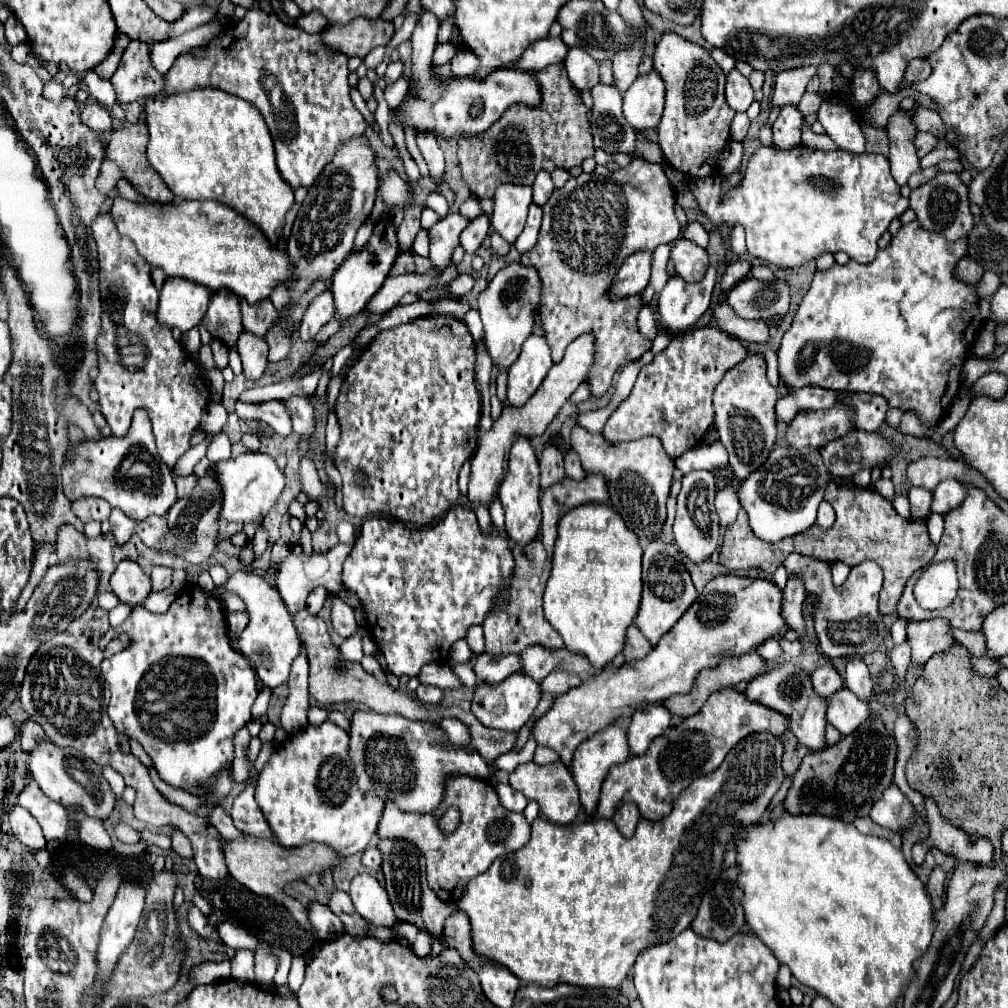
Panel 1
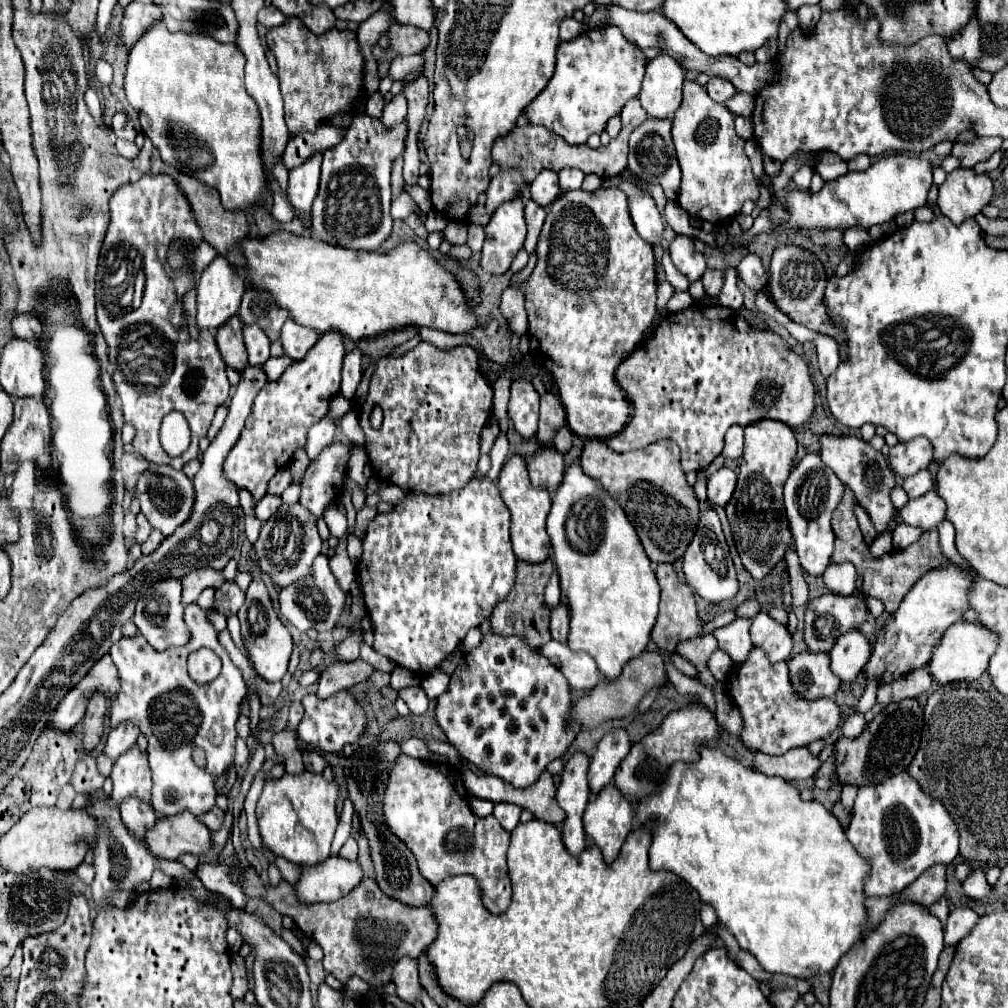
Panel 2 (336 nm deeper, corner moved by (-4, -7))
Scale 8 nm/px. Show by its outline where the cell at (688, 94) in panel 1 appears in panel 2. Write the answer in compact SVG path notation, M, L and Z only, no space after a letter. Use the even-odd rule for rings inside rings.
M685 80L683 102L673 116L673 144L683 172L677 202L695 218L711 224L721 224L737 214L745 200L759 200L759 182L751 172L751 162L745 154L745 140L735 134L733 112L709 98L697 80Z

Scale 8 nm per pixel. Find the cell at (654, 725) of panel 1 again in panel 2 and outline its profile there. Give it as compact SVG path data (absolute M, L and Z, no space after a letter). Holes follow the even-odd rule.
M615 728L601 738L589 766L589 786L593 794L597 794L613 780L619 762L625 760L629 750L631 750L631 738L625 728Z

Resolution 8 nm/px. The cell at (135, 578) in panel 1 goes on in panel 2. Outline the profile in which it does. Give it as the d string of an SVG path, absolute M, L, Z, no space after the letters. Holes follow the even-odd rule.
M179 580L161 582L149 592L149 596L141 598L137 602L133 622L139 628L139 632L147 638L147 642L157 650L165 650L169 646L185 644L189 632L185 632L185 624L183 624L183 604L179 598Z

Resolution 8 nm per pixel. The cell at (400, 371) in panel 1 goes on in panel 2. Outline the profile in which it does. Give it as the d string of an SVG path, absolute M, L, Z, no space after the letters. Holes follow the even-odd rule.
M419 342L413 350L405 352L403 356L399 358L381 358L377 362L377 368L371 376L371 382L369 382L369 394L367 394L367 400L365 404L361 406L359 410L359 426L365 434L365 452L369 456L369 462L371 462L371 468L373 468L373 476L377 478L377 482L381 484L395 484L407 492L423 492L423 494L429 494L429 496L435 496L435 494L449 494L453 490L461 490L465 484L471 482L471 478L477 474L477 460L479 460L479 436L481 436L481 430L483 426L489 422L491 418L491 408L493 408L493 388L491 384L483 378L483 374L479 372L479 364L477 364L477 352L471 348L471 346L455 346L455 348L439 348L431 342ZM379 404L383 408L383 424L379 430L373 430L371 424L369 424L369 414L371 414L371 406Z

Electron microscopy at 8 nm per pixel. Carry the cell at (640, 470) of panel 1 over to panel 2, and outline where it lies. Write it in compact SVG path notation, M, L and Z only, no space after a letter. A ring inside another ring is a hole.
M589 440L581 452L581 468L587 476L593 476L603 484L603 488L611 494L611 498L625 510L629 522L635 526L637 536L653 564L659 562L675 562L683 556L685 548L689 546L689 540L693 538L693 528L697 528L697 498L693 494L693 488L685 480L685 472L679 464L679 448L677 444L663 440L649 444L647 448L635 450L635 452L613 452L607 448L603 440Z

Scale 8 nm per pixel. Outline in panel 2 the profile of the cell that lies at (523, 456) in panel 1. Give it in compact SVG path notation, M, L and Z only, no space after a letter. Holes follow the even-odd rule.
M515 454L511 456L497 480L497 486L501 490L501 498L505 502L505 506L511 512L511 544L513 544L513 552L519 560L523 562L541 562L549 558L551 552L551 542L545 530L545 520L551 508L551 498L549 492L541 490L541 488L533 488L527 476L527 462L523 456Z

